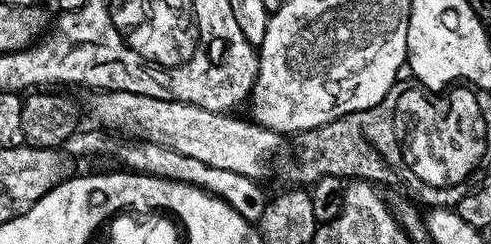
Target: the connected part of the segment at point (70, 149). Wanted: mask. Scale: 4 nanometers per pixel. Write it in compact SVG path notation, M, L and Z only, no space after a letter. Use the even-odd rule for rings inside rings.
M80 128L66 139L63 150L68 157L75 158L99 158L102 157L106 165L121 167L134 172L143 172L147 175L161 177L164 180L183 181L186 184L197 185L215 196L221 197L227 204L233 206L243 218L251 223L258 223L264 214L264 206L267 194L264 194L261 184L248 176L237 174L235 171L220 170L217 167L207 166L195 158L189 158L180 152L161 147L157 143L149 143L142 140L123 138L119 141L116 133L103 128L86 130ZM134 140L135 142L131 141ZM118 163L118 164L115 164Z

